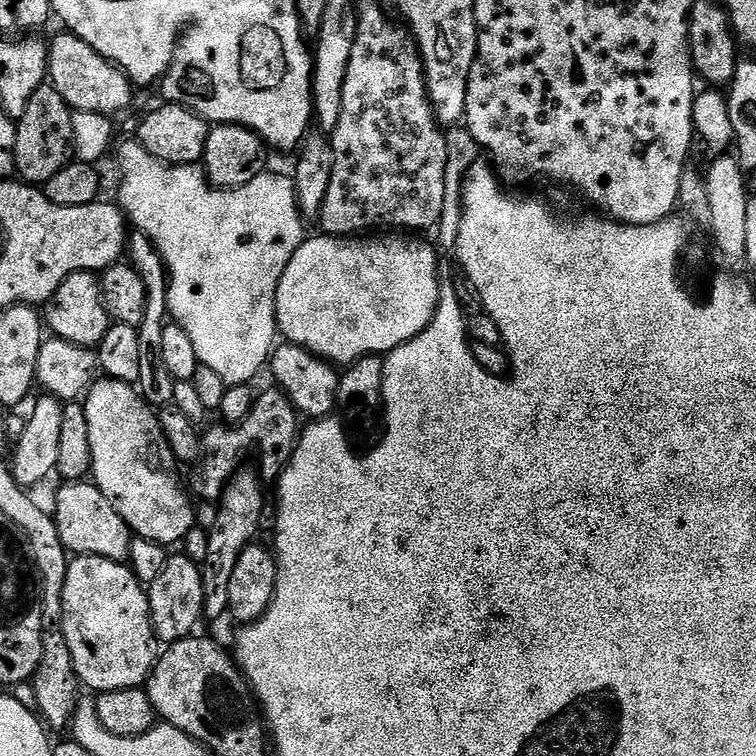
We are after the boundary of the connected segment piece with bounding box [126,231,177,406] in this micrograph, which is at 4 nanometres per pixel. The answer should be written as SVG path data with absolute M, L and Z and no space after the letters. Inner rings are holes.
M133 231L126 245L126 256L132 267L138 270L142 276L142 282L146 282L146 318L142 318L138 329L138 350L141 351L142 367L138 369L140 379L139 391L145 400L153 406L163 406L172 403L174 398L174 386L176 379L166 370L166 361L162 359L162 334L164 326L169 319L168 310L168 274L164 267L164 259L160 251L152 243L149 236L142 232Z

